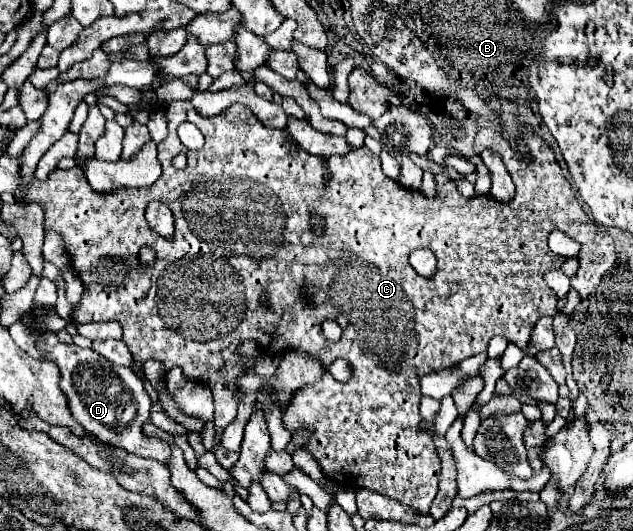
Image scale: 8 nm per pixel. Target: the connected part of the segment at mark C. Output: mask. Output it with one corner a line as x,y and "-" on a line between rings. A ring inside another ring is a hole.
170,101
168,105
162,107
164,113
166,113
166,121
168,121
168,137
158,143
158,157
160,157
160,163
164,167
162,171
162,177
158,179
154,184
142,188
122,188
112,191
112,193
98,193
94,189
90,189
86,177
82,177
82,169
76,165
72,169
54,169
48,177
48,181
42,181
42,183
36,183
28,189
26,193
26,201
36,201
40,199
42,205
46,205
46,229
54,229
58,233
62,233
64,241
66,241
66,251
72,259
72,267
76,271
76,275
82,279
84,283
84,295
82,295
82,301
80,305
76,307
74,315
76,315
76,321
78,323
92,323
92,321
118,321
122,325
122,341
128,345
130,353
132,353
132,361
140,361
140,363
146,363
148,359
156,359
164,365
164,373
172,367
180,367
184,371
186,377
190,379
200,379
200,381
208,381
208,387
212,389
214,393
214,405
216,405
216,415
214,415
214,425
216,425
216,435
220,437
222,435
222,429
236,417
236,391
228,391
228,389
234,389
234,383
228,385
228,375
240,375
242,371
242,361
238,359
238,355
234,353
236,347
246,341
246,339
256,339
260,347
264,347
264,351
268,353
280,353
284,351
286,347
288,349
296,349
296,351
306,351
314,357
318,357
324,365
324,369
328,369
328,365
332,365
332,361
336,359
346,359
352,367
352,377
350,381
346,383
340,383
336,381
330,373
324,375
318,383
314,385
308,385
304,389
298,389
294,393
294,399
292,403
286,407
284,411
284,425
290,433
296,433
300,429
308,429
312,435
310,439
304,443
304,449
314,453
312,457
318,461
318,465
322,467
322,473
332,479
338,487
344,487
344,489
350,489
350,491
358,491
358,489
364,489
368,487
370,491
376,491
380,495
386,495
394,501
400,501
402,505
408,505
412,509
416,509
418,513
426,515
428,509
430,509
430,503
434,501
436,497
436,491
438,491
438,475
440,475
440,459
438,459
438,453
436,453
436,447
434,447
434,441
428,433
424,433
420,429
420,379
426,375
426,373
432,373
432,371
438,371
438,369
444,369
444,367
452,367
454,363
460,363
476,353
486,353
488,349
488,341
494,337
494,335
504,335
508,341
514,341
520,349
526,351
528,347
528,341
530,341
530,333
536,325
536,321
542,317
542,315
556,315
556,295
552,289
548,289
548,285
544,283
544,273
548,269
558,269
562,263
564,263
564,257
560,255
554,255
550,249
548,249
548,233
552,229
562,229
566,235
570,235
572,239
578,239
582,243
582,249
579,252
579,263
580,267
574,277
570,278
571,287
576,289
580,293
582,299
586,299
594,287
598,287
602,275
612,269
614,261
616,261
616,251
614,251
614,239
610,237
610,233
606,229
602,229
592,217
588,217
588,213
582,209
582,205
578,203
578,197
572,189
572,185
566,181
566,177
562,175
562,169
554,157
554,151
548,147
548,143
536,135
532,129
524,127
518,131
518,137
524,141
528,153
518,153
510,147
510,141
500,133
500,129
496,127
480,127
478,133
476,133
476,139
474,139
474,149
478,153
482,153
484,149
496,149
502,160
506,165
510,176
512,177
516,186
516,194
512,201
508,203
500,203
496,201
494,197
470,197
466,199
458,189
456,189
456,181
452,177
438,177
438,193
436,197
424,197
422,193
418,191
412,191
412,189
406,189
398,183
394,183
392,179
388,179
384,173
382,173
382,167
380,167
380,157
372,155
368,147
358,147
354,151
350,151
348,155
344,157
328,157
326,159
326,167
322,163
322,157
320,155
310,155
306,153
304,149
298,149
298,157
292,157
292,151
288,149
286,145
286,137
284,137
284,131
282,129
272,129
272,127
264,127
256,117
254,113
250,113
250,109
246,109
244,105
232,105
228,109
224,109
220,115
214,115
214,117
202,117
198,111
192,105
190,101
-
184,121
192,121
194,125
200,127
206,143
200,151
190,151
186,149
178,135
176,135
176,127
-
178,153
186,153
188,157
188,165
186,169
174,169
172,167
172,159
178,155
-
150,201
162,201
164,205
168,205
168,209
174,213
174,219
176,219
176,233
172,239
164,239
160,235
156,235
152,229
148,229
146,225
146,219
144,219
144,211
148,207
-
314,211
314,213
320,213
320,215
326,215
326,233
322,237
316,237
310,229
308,229
308,213
-
142,247
150,247
154,249
158,255
154,259
154,265
142,265
140,259
138,259
138,251
-
414,249
432,249
436,253
436,259
438,259
438,271
432,279
424,279
422,275
418,275
410,263
408,263
408,253
414,251
-
354,261
364,261
368,265
374,265
374,269
350,269
350,263
-
260,297
268,297
268,307
262,307
258,303
-
324,319
336,319
340,323
340,327
344,329
342,331
342,337
340,341
332,343
324,337
322,333
322,321

